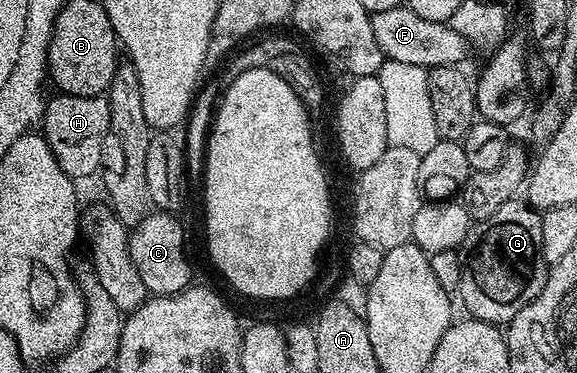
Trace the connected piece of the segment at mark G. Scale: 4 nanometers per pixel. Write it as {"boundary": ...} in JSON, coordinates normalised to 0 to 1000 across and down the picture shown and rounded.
{"boundary":[[[893,528],[867,550],[853,582],[816,606],[797,660],[801,718],[792,777],[813,853],[877,871],[932,794],[950,724],[936,657],[938,590],[938,574],[917,542]]]}

